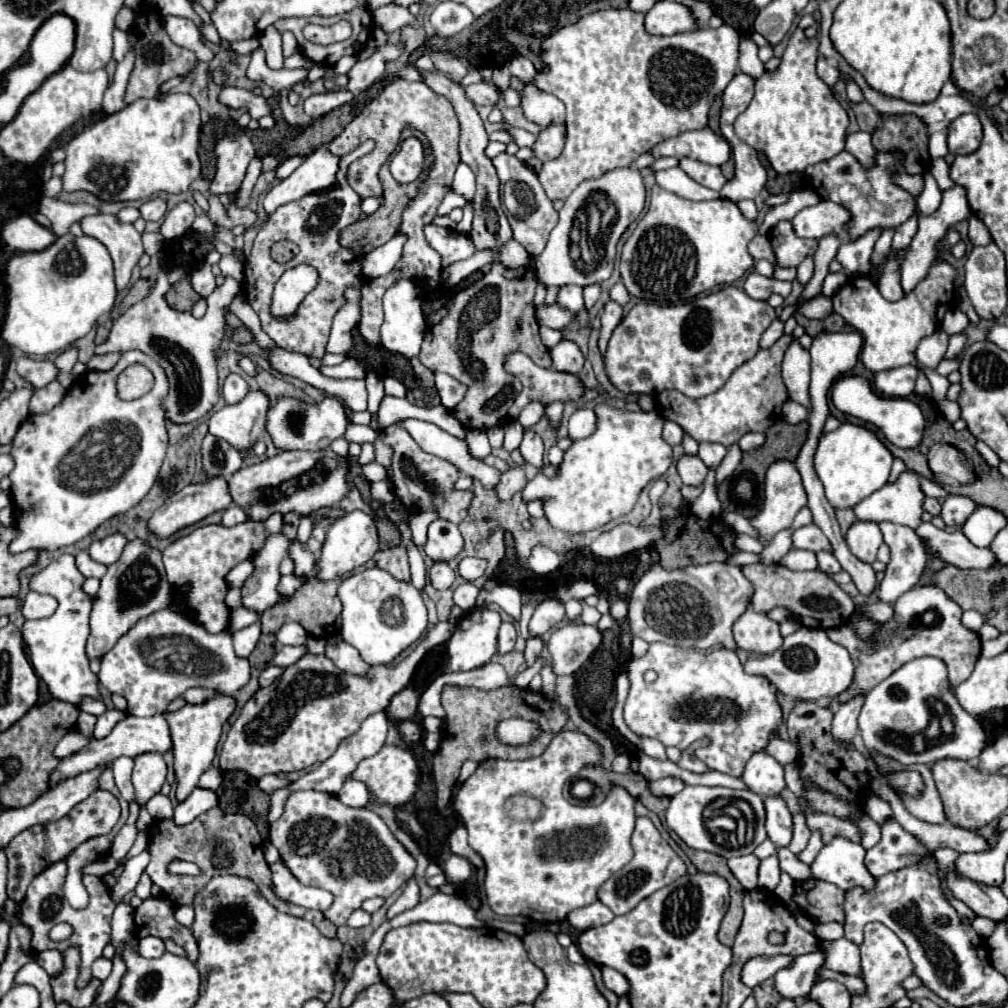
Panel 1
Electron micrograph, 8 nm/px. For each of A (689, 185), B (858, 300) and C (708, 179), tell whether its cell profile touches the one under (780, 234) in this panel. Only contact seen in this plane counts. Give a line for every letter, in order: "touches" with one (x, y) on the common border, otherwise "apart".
A: apart
B: apart
C: apart

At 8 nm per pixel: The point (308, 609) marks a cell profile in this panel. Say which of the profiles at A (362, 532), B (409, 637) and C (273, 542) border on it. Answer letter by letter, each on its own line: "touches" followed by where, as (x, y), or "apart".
A: touches (322, 581)
B: touches (340, 617)
C: touches (273, 605)

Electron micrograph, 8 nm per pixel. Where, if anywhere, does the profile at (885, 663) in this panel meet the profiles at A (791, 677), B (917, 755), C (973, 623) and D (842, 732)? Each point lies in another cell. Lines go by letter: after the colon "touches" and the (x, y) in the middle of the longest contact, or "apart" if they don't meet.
A: touches (849, 656)
B: touches (911, 660)
C: touches (965, 626)
D: touches (853, 698)

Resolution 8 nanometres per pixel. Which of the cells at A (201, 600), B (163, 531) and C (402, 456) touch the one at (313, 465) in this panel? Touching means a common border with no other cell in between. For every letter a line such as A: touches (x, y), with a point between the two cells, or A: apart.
A: touches (266, 520)
B: touches (228, 492)
C: apart

